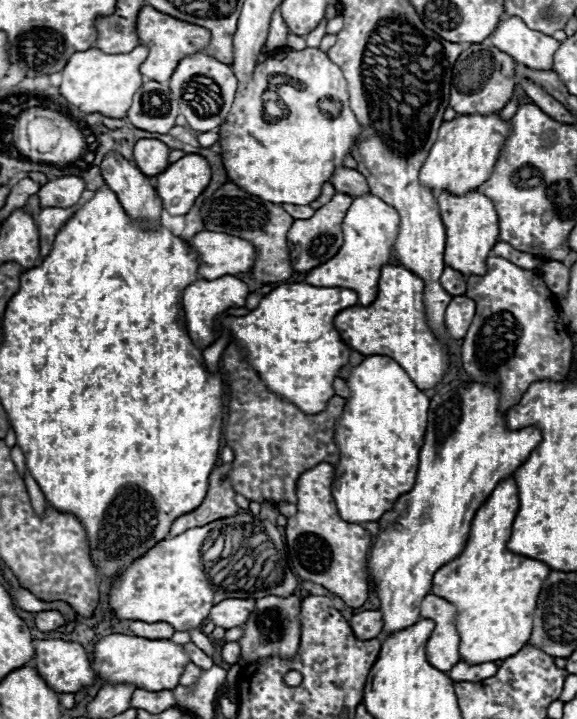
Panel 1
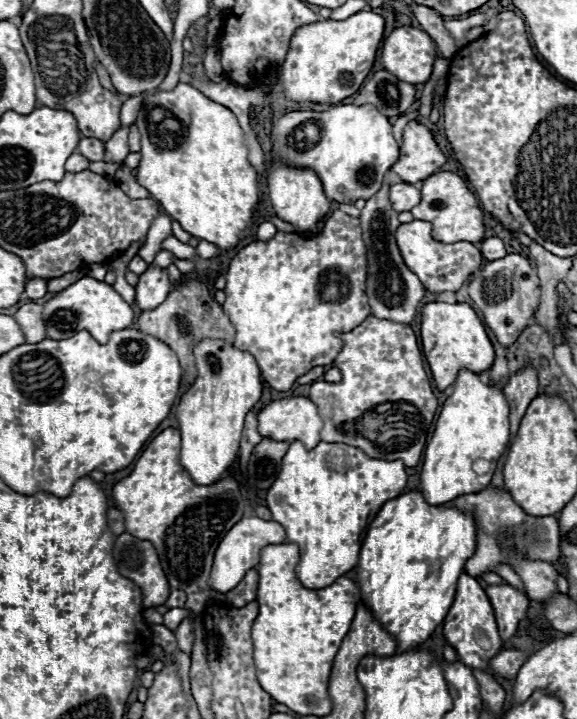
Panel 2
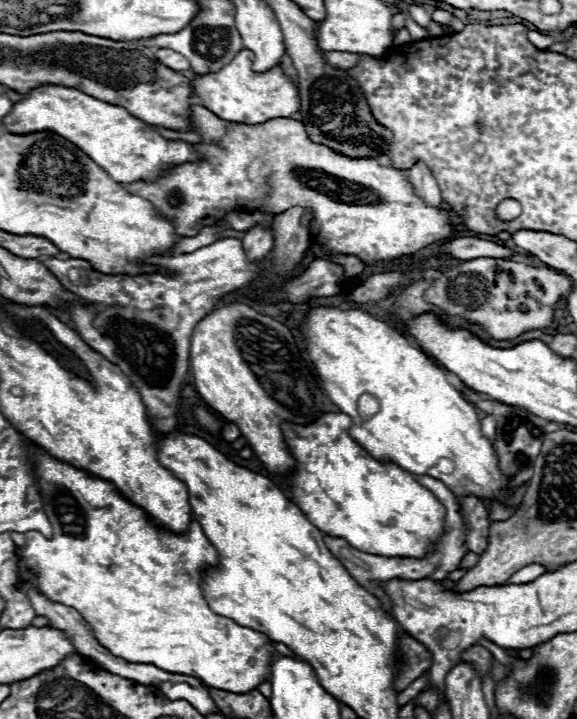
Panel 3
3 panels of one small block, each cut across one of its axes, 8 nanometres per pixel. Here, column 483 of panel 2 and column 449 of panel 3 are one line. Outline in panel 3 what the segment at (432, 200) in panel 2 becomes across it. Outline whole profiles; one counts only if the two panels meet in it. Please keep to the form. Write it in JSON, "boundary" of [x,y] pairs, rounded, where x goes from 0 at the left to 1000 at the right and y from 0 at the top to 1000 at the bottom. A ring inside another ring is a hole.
{"boundary":[[[333,147],[333,159],[336,159],[336,172],[350,178],[350,189],[357,195],[378,195],[378,200],[357,200],[357,203],[336,200],[336,206],[347,206],[347,211],[357,220],[347,225],[315,228],[302,234],[291,245],[263,256],[236,253],[215,259],[222,267],[250,278],[260,278],[284,300],[291,300],[302,309],[305,323],[312,328],[340,328],[347,317],[357,314],[374,300],[378,292],[388,295],[402,289],[419,292],[423,287],[447,289],[458,281],[464,284],[464,292],[471,298],[485,298],[513,284],[527,289],[541,289],[544,292],[544,306],[537,314],[541,334],[568,342],[575,350],[617,353],[634,367],[655,364],[659,359],[693,359],[700,353],[718,353],[752,337],[769,337],[787,328],[787,314],[780,312],[780,292],[769,289],[759,292],[752,287],[738,287],[735,278],[721,273],[700,236],[679,231],[659,231],[652,223],[641,220],[620,220],[620,223],[596,220],[593,214],[582,214],[565,203],[534,195],[527,175],[503,164],[475,164],[468,170],[444,172],[444,175],[406,172],[392,184],[392,170],[381,167],[360,150]],[[468,256],[471,256],[471,273],[461,278],[461,264]]]}

